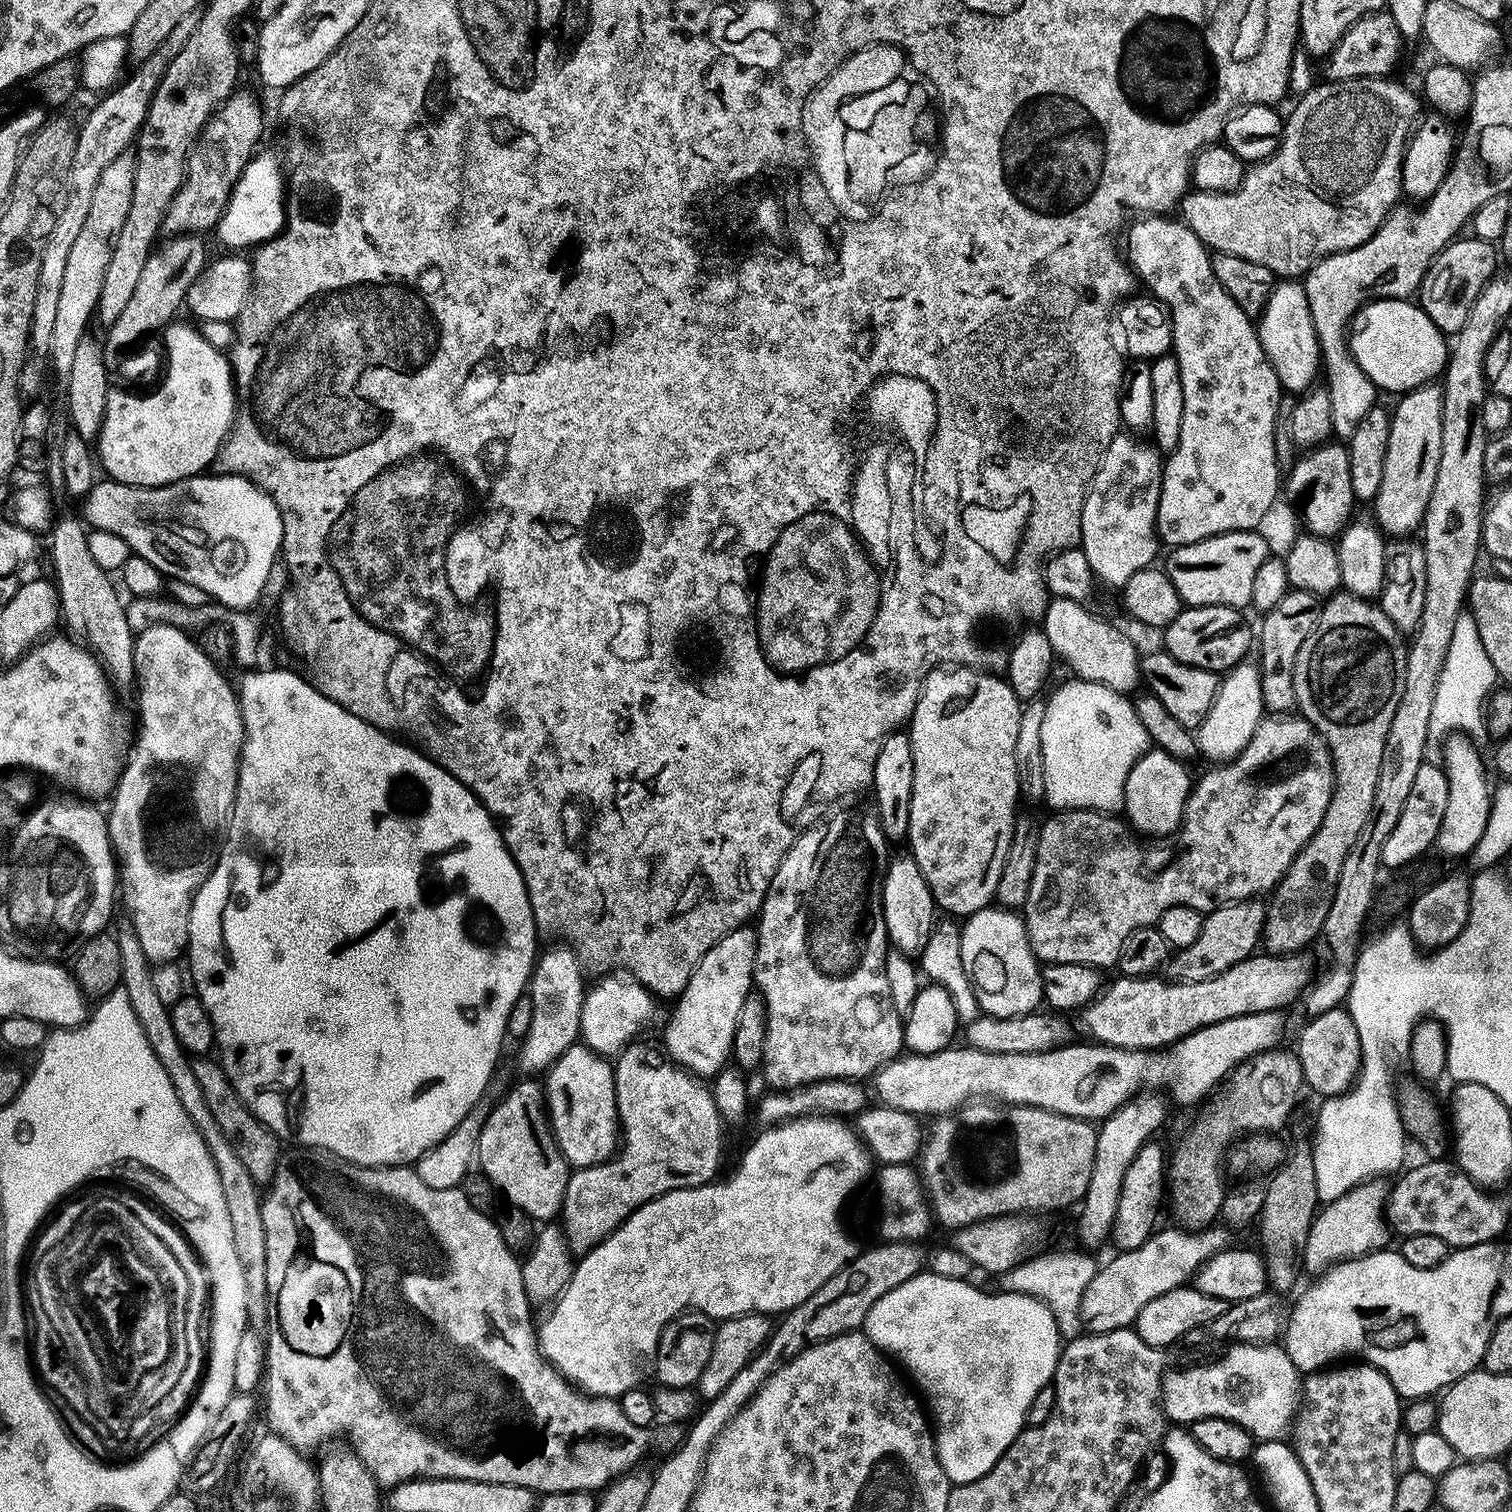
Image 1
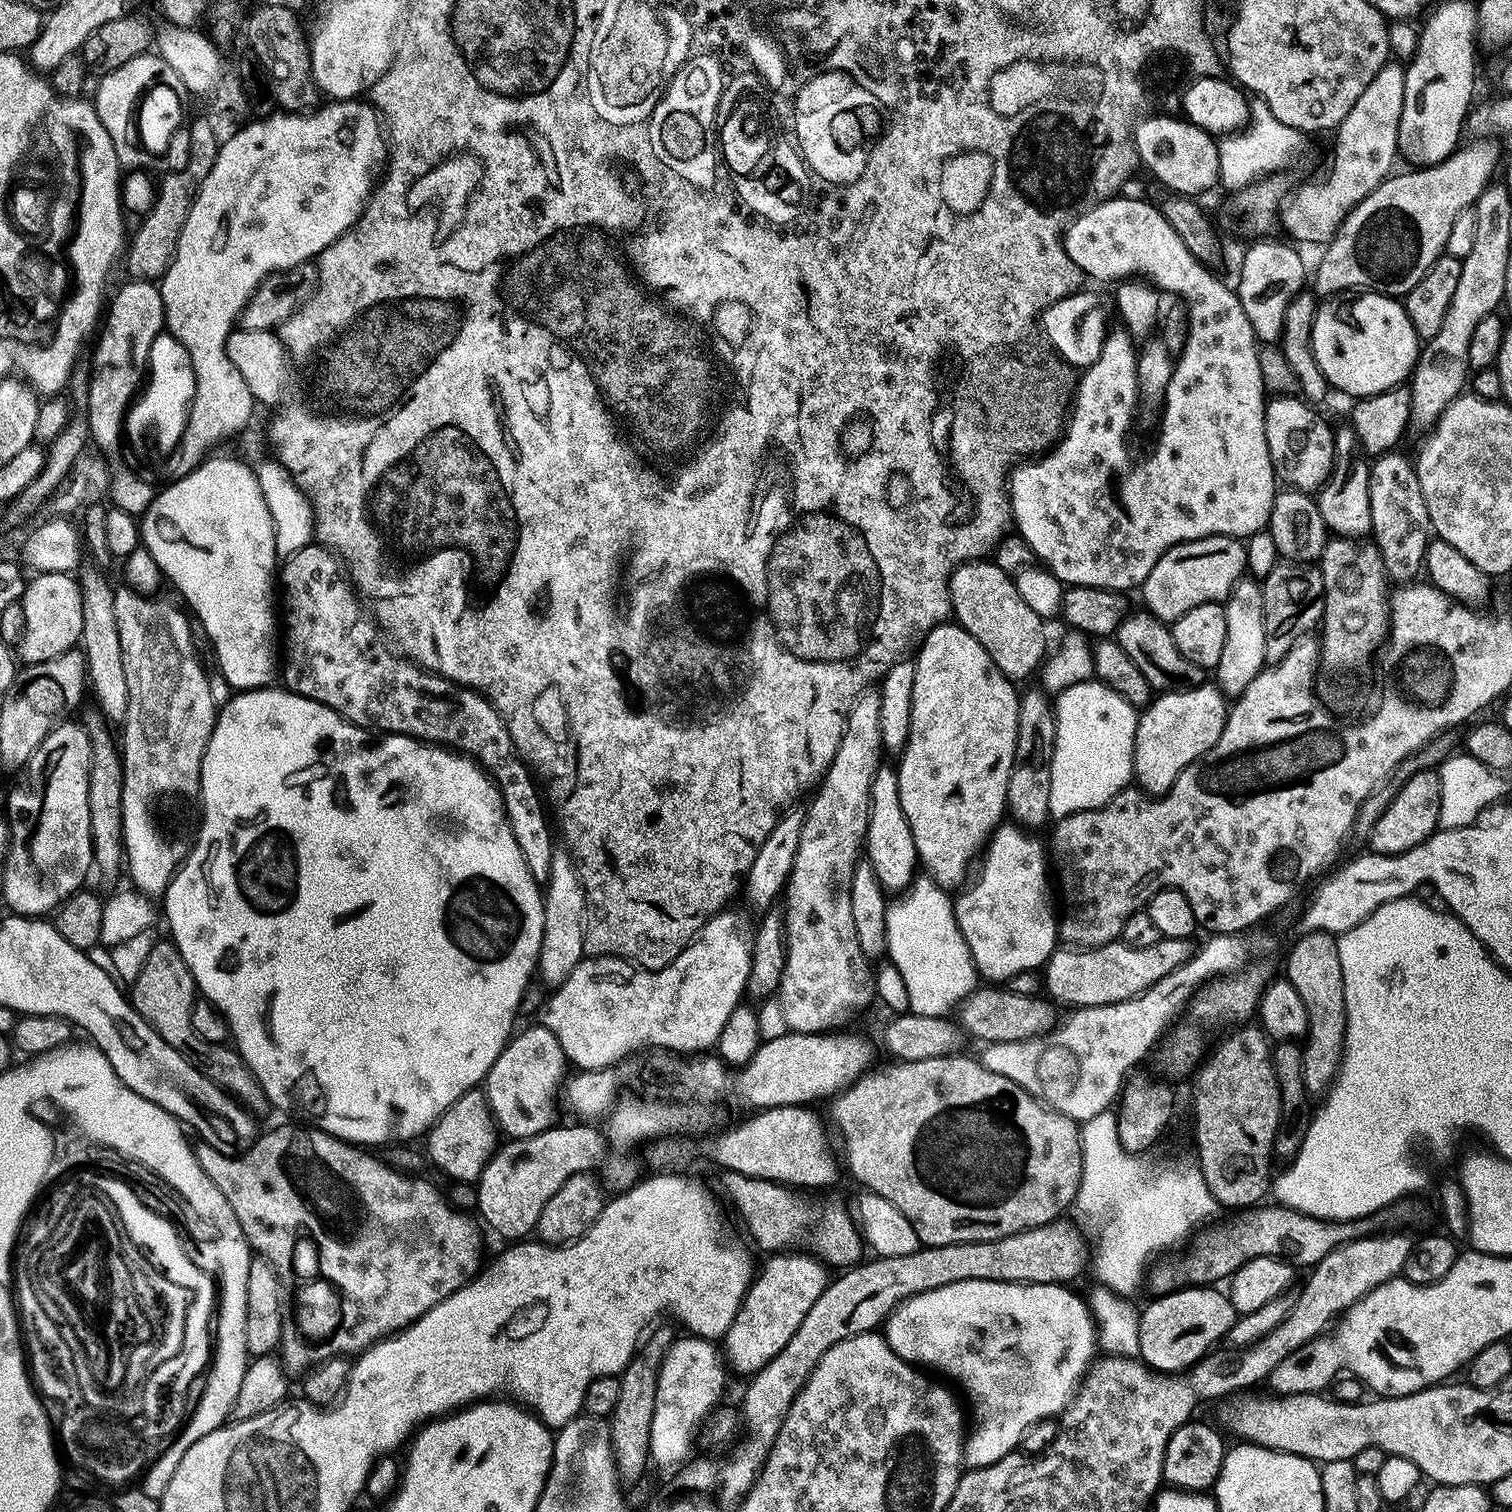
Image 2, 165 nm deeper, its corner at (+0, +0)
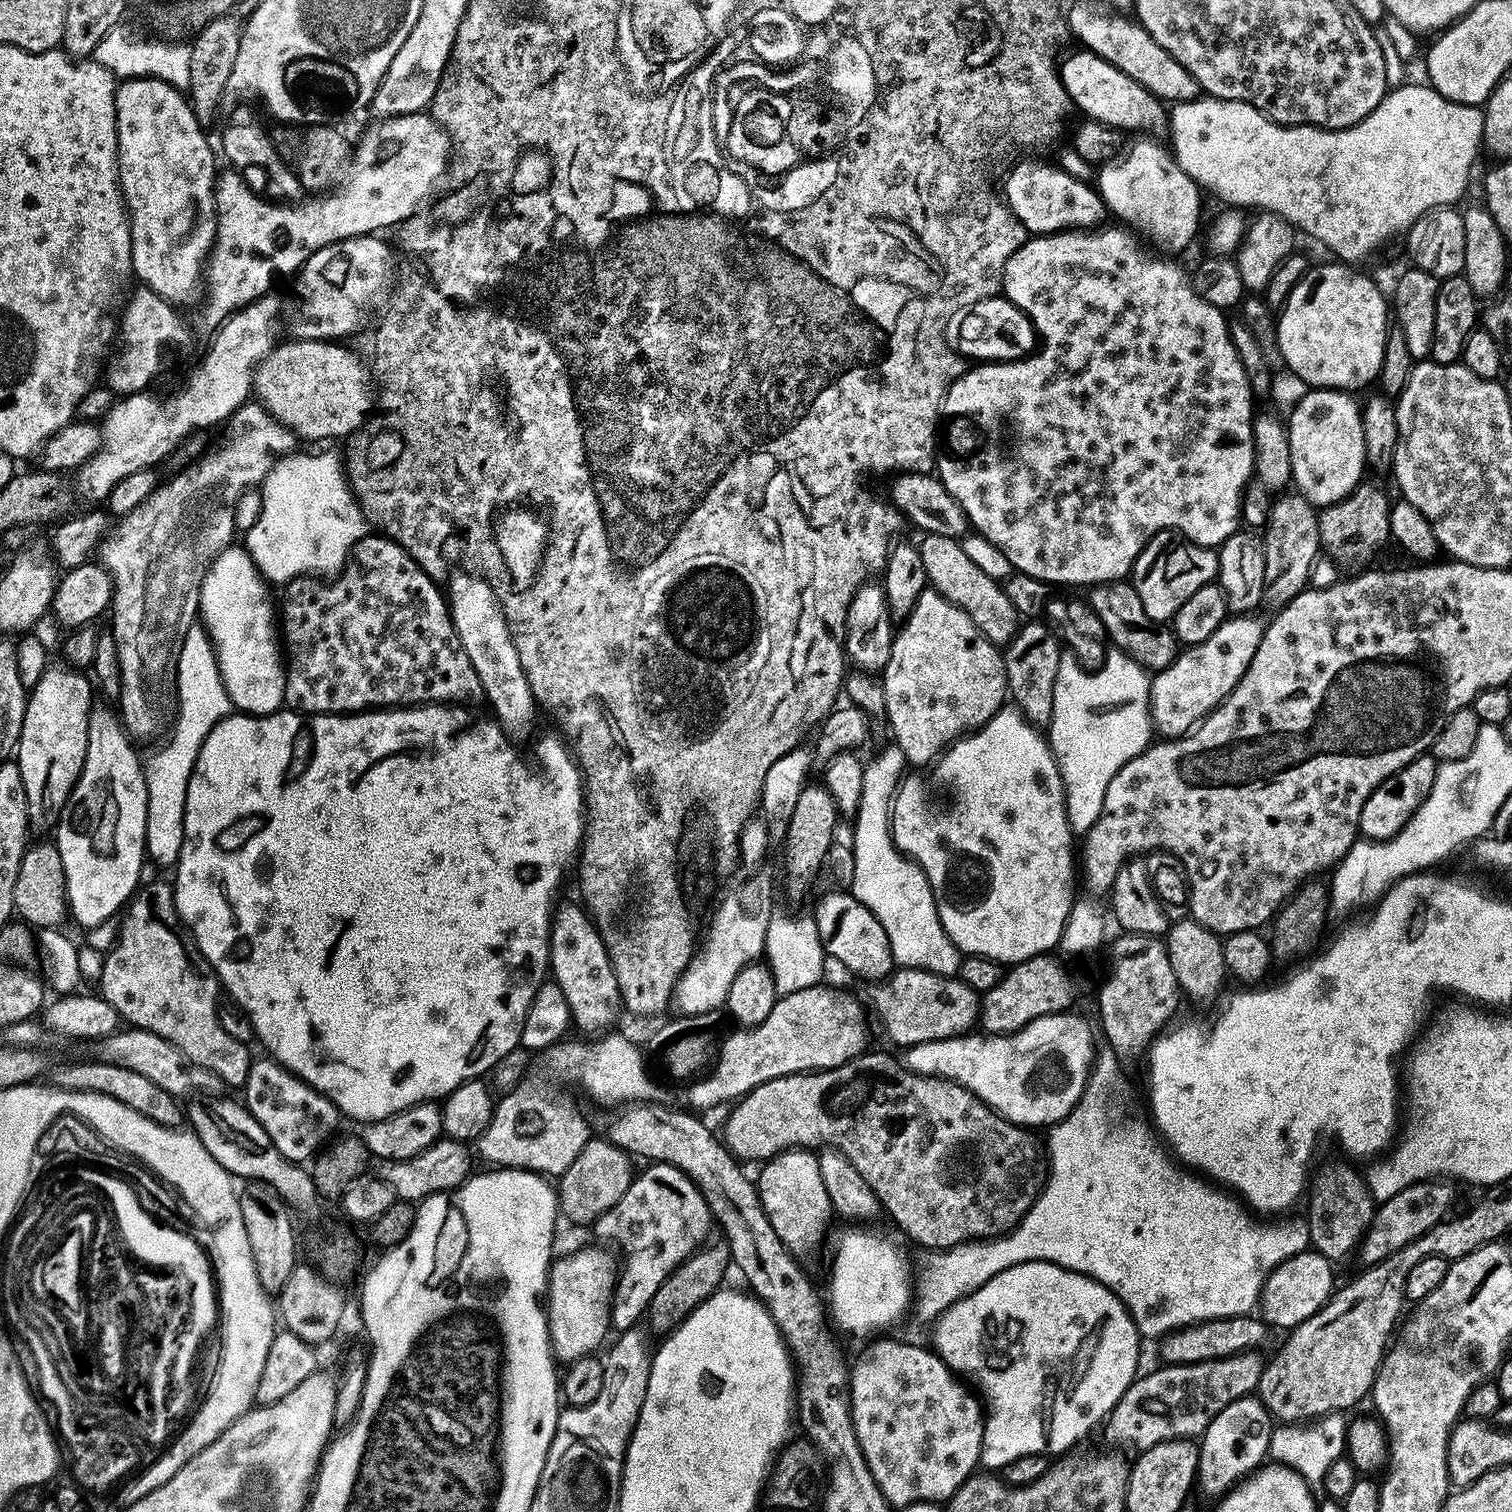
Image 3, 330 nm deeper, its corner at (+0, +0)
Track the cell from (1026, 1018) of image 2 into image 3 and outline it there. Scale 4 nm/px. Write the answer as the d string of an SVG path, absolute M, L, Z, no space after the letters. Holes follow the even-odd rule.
M897 967L892 975L871 985L872 988L868 992L868 1000L872 1003L872 1008L876 1011L876 1016L880 1019L880 1024L884 1027L884 1032L893 1040L894 1043L900 1044L899 1046L911 1046L914 1044L921 1044L922 1042L934 1042L935 1040L948 1040L951 1036L962 1036L973 1031L973 1026L980 1019L980 1006L981 1006L981 993L976 992L974 989L967 985L962 979L957 978L955 975L943 976L940 973L927 972L925 969L916 968L903 968Z

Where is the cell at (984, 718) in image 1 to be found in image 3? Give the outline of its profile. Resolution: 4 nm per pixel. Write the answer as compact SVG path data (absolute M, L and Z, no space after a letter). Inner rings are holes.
M925 590L918 598L918 602L914 606L914 610L908 615L907 620L899 625L898 631L892 638L892 653L886 662L886 666L882 670L882 683L884 685L884 705L888 711L888 726L890 729L891 739L901 747L902 754L905 755L907 763L931 765L933 761L939 757L948 745L953 744L961 736L981 728L990 718L994 718L994 714L1005 707L1006 697L1009 695L1008 679L1006 678L1006 670L1004 669L1004 658L1001 649L997 645L992 644L978 630L978 626L974 626L974 622L970 622L970 618L958 606L954 606L945 596L938 594L934 590Z

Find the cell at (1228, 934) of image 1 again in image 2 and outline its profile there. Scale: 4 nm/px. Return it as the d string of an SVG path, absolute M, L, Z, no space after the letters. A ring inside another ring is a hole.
M1161 938L1154 946L1131 948L1123 942L1103 944L1097 948L1060 946L1042 968L1042 988L1057 1005L1069 1004L1069 1009L1093 1008L1126 1002L1140 996L1154 982L1162 982L1170 970L1178 970L1192 957L1191 939Z

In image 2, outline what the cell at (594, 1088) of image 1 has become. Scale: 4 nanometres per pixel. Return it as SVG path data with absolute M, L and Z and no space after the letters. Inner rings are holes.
M537 1022L533 1028L519 1032L505 1044L482 1084L492 1118L499 1131L503 1135L505 1132L508 1138L533 1136L553 1127L556 1098L558 1102L570 1069L569 1058L559 1045L558 1038L543 1023Z

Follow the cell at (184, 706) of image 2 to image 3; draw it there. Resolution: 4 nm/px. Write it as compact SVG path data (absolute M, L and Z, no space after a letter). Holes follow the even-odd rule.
M246 402L242 405L233 416L228 417L226 427L223 429L224 441L217 446L216 449L205 451L195 463L179 469L175 473L173 480L168 480L159 485L155 492L150 494L150 498L146 498L146 502L142 502L142 506L138 506L138 510L130 510L130 514L126 514L114 528L116 537L108 534L98 545L99 563L112 576L112 603L110 605L110 617L112 623L110 629L113 634L114 642L117 643L117 656L121 668L121 694L118 699L118 712L122 717L122 723L133 737L136 736L152 736L164 724L164 695L168 691L173 691L174 681L176 679L176 661L179 657L186 634L197 623L198 613L200 611L200 591L202 590L202 582L208 573L208 567L212 564L217 556L224 553L224 549L233 543L232 535L236 532L236 507L240 504L240 499L244 496L244 491L247 488L259 489L263 485L264 479L268 477L268 472L272 469L272 465L277 459L282 456L291 456L297 451L298 437L296 433L291 432L285 424L279 424L275 418L269 414L264 405L259 402Z

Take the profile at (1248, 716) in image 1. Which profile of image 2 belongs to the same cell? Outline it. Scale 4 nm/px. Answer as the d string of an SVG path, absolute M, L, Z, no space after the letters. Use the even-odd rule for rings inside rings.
M1242 578L1232 588L1232 593L1224 604L1226 614L1226 646L1222 646L1222 658L1214 670L1214 680L1225 697L1240 696L1254 682L1258 673L1266 667L1266 626L1262 606L1263 587L1255 579Z

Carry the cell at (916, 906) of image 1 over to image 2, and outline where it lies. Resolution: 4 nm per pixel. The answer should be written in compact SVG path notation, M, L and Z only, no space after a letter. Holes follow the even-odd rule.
M877 767L868 795L866 858L872 863L872 870L885 891L902 892L917 875L918 857L914 834L910 834L910 822L906 822L906 814L902 814L902 798L898 798L896 768L884 767Z

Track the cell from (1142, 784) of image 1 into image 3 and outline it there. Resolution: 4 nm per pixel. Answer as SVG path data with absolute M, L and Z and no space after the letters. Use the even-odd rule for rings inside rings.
M1232 614L1206 638L1206 642L1185 647L1170 666L1151 677L1152 727L1161 737L1186 736L1232 693L1246 674L1254 650L1264 637L1266 624L1256 614Z

